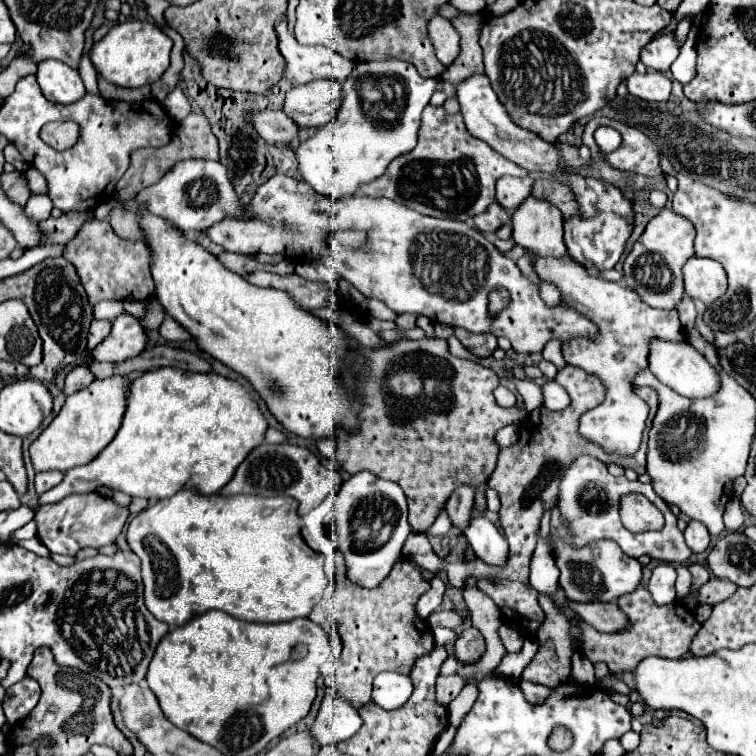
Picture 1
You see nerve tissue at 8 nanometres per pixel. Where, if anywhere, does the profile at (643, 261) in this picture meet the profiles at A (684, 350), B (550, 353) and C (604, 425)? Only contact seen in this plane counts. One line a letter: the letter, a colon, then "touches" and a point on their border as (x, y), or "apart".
A: apart
B: apart
C: touches (643, 300)

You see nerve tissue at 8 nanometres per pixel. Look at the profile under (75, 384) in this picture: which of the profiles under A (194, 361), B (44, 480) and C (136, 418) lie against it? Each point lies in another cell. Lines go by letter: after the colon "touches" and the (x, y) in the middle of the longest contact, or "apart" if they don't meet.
A: touches (91, 370)
B: apart
C: apart

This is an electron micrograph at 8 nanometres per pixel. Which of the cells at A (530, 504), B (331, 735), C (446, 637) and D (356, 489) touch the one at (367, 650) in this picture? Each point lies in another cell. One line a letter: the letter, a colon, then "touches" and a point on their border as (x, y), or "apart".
A: touches (413, 561)
B: touches (346, 700)
C: touches (433, 636)
D: touches (384, 577)

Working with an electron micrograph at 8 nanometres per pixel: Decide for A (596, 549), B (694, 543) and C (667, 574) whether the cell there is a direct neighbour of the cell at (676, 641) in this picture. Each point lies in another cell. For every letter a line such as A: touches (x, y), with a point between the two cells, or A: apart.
A: touches (628, 593)
B: apart
C: touches (654, 599)

